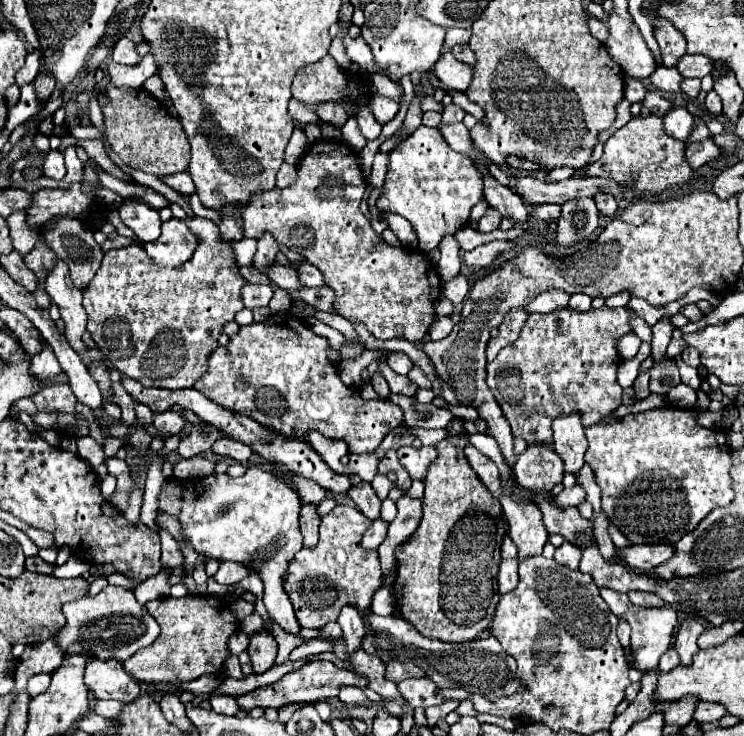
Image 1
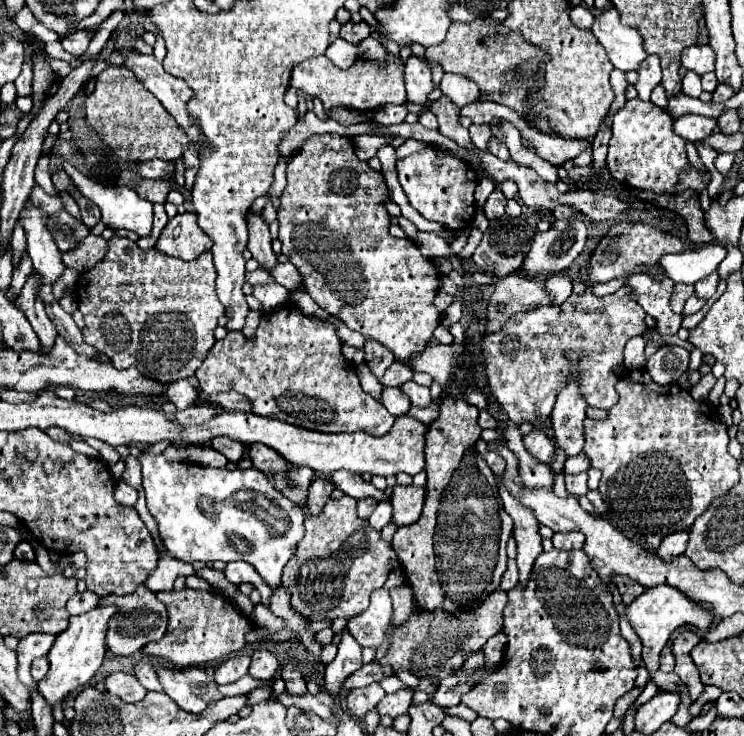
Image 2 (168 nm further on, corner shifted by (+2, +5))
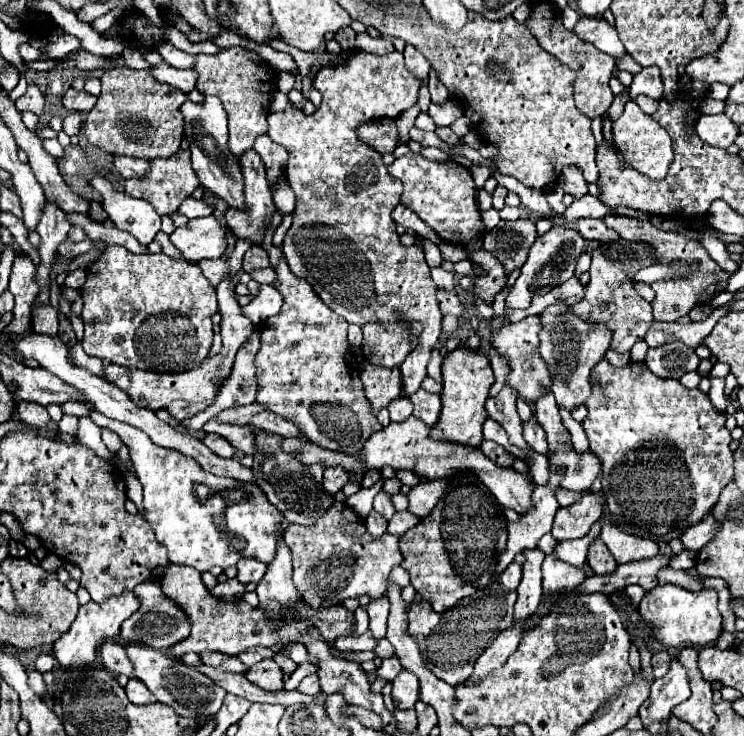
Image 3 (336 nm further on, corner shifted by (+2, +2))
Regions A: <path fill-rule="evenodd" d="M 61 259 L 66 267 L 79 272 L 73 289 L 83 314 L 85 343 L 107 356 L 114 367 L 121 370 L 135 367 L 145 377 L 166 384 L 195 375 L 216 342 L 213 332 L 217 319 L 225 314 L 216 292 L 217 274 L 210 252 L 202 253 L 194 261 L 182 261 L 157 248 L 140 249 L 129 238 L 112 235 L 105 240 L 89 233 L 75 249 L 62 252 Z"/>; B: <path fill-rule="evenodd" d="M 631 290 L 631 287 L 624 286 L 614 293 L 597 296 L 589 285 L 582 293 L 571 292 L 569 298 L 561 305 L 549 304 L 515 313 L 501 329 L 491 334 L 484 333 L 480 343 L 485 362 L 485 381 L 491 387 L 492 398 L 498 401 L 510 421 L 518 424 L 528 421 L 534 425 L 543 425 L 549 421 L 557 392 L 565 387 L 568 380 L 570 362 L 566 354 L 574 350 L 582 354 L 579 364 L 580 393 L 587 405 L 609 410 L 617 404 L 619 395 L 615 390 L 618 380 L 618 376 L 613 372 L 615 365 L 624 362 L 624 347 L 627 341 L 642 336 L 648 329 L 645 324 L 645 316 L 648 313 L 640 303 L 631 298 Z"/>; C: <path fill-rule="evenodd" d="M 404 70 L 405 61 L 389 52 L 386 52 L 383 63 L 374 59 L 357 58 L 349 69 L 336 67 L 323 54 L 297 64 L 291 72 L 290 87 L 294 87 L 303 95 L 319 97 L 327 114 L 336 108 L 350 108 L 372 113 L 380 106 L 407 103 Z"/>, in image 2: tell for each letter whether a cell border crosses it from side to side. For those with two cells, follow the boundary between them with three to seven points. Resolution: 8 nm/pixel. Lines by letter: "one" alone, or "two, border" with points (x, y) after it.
A: two, border (107, 240), (104, 255), (90, 268), (79, 274)
B: one
C: one

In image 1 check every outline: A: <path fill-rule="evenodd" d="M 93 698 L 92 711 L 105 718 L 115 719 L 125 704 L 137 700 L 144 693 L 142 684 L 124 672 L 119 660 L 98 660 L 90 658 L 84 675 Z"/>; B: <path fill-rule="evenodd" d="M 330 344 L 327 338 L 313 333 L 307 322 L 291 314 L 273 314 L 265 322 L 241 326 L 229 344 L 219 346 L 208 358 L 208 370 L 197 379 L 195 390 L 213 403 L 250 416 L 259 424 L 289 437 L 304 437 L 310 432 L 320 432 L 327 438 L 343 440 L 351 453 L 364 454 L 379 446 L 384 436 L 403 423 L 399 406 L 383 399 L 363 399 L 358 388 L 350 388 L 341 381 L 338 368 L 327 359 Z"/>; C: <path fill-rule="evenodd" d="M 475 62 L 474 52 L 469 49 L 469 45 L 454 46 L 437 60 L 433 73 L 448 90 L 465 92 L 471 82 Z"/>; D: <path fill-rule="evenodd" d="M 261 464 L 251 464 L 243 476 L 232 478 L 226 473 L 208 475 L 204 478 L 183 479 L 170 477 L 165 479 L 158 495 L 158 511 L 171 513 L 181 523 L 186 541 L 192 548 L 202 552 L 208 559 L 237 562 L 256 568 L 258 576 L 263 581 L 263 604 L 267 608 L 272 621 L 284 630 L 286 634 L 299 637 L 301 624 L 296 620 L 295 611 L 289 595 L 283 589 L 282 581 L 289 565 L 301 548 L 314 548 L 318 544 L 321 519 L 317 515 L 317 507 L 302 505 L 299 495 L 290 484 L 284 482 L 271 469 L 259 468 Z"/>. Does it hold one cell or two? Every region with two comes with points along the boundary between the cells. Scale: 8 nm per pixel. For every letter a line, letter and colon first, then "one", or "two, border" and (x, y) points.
A: two, border (94, 700), (117, 699), (124, 704)
B: one
C: two, border (452, 49), (452, 53), (458, 59), (465, 61), (471, 67)
D: two, border (302, 505), (299, 511), (298, 523), (301, 543), (304, 546)

